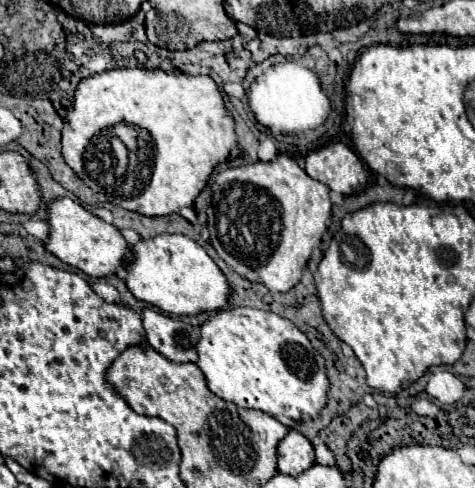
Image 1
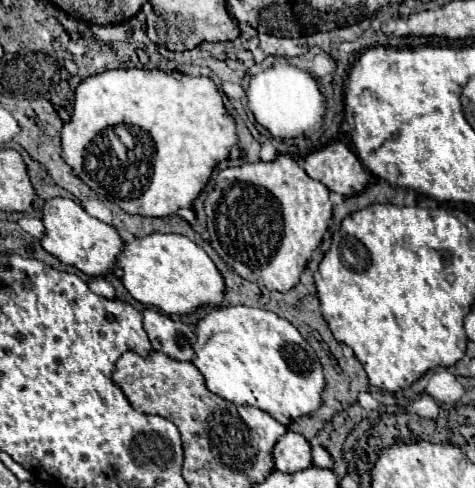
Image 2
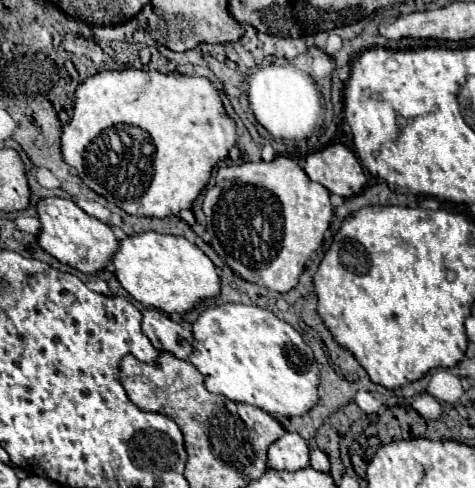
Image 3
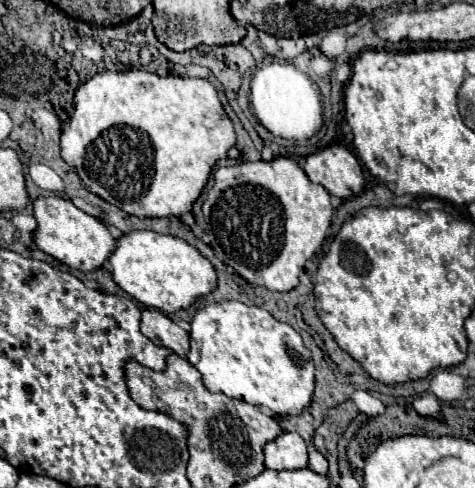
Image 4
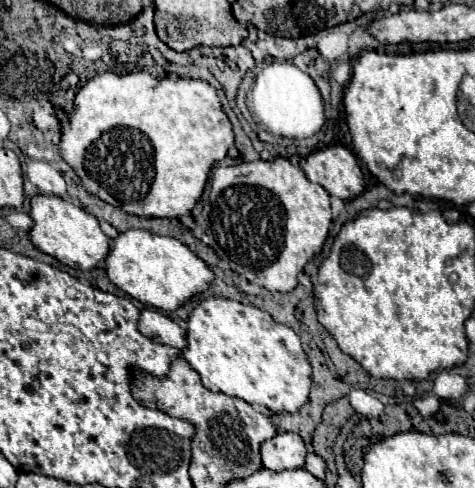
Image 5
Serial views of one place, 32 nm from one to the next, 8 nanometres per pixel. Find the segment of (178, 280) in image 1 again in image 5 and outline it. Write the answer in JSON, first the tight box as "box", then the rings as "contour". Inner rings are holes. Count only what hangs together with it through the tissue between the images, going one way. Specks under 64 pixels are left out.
{"box":[106,230,214,312],"contour":[[[128,230],[118,234],[106,256],[106,272],[108,278],[134,300],[164,312],[178,310],[190,302],[192,296],[208,290],[214,280],[212,268],[186,244],[148,230]]]}

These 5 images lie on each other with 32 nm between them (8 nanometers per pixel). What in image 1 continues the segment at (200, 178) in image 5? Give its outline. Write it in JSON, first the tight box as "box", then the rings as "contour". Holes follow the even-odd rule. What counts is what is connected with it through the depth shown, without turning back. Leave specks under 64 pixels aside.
{"box":[62,68,234,216],"contour":[[[116,68],[84,78],[62,128],[62,156],[74,174],[108,202],[144,216],[166,216],[192,206],[212,170],[228,158],[234,146],[234,118],[224,110],[218,84],[210,76],[168,74],[160,68]]]}

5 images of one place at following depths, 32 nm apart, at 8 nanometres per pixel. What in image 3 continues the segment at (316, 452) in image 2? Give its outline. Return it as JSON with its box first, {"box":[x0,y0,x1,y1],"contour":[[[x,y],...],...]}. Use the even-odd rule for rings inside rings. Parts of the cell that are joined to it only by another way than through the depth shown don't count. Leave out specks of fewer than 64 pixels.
{"box":[308,438,330,470],"contour":[[[314,438],[308,444],[310,444],[310,466],[316,468],[316,470],[328,470],[330,468],[330,460],[328,460],[326,452],[322,452],[318,448],[318,444],[316,444]]]}

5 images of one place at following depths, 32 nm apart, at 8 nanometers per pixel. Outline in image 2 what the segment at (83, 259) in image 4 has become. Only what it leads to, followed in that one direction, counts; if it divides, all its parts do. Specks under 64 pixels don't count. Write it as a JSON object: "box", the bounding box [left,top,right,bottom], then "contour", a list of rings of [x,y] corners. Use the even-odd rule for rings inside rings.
{"box":[42,198,124,276],"contour":[[[70,198],[46,200],[42,212],[44,212],[42,220],[46,226],[42,246],[46,252],[56,256],[60,262],[82,270],[88,276],[104,276],[116,268],[116,260],[124,250],[124,240],[118,236],[114,226],[104,224],[98,218],[90,216],[78,202]]]}

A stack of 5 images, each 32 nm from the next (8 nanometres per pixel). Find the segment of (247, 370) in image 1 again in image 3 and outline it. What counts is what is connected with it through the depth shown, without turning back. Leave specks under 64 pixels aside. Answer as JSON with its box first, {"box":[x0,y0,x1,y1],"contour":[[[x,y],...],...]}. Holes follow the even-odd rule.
{"box":[190,304,320,418],"contour":[[[214,304],[204,310],[194,322],[194,352],[190,362],[202,372],[204,384],[210,392],[222,394],[232,402],[258,406],[274,418],[302,416],[318,404],[320,368],[314,360],[312,348],[288,322],[278,320],[270,310],[258,306]]]}

